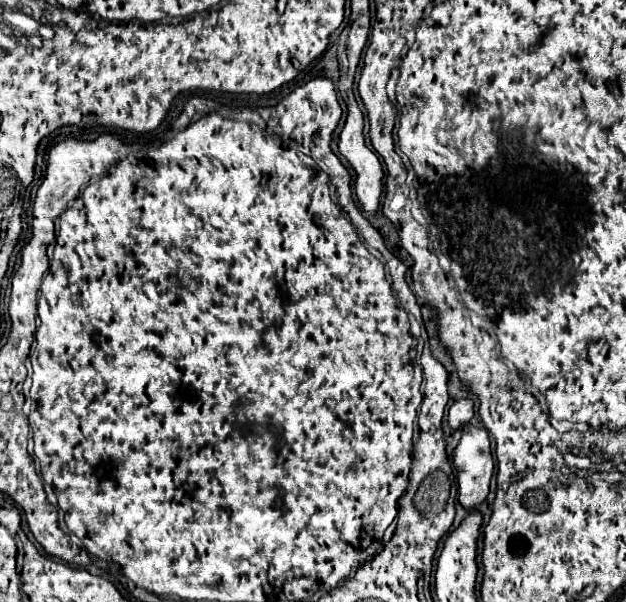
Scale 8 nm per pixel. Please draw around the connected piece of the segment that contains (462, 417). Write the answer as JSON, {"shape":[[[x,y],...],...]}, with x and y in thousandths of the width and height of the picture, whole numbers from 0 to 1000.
{"shape":[[[743,659],[743,663],[720,673],[720,679],[717,679],[717,709],[722,714],[730,714],[738,706],[746,706],[756,696],[756,689],[759,689],[759,669],[756,669],[756,663]]]}

